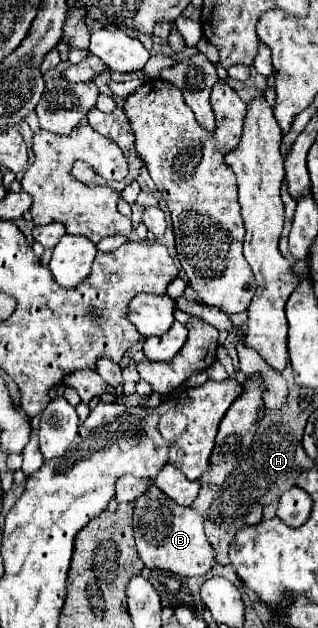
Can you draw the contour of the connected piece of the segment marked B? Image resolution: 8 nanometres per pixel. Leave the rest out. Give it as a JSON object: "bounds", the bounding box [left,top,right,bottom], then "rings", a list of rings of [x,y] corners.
{"bounds":[134,483,216,577],"rings":[[[152,483],[152,489],[134,503],[134,537],[142,563],[148,569],[170,571],[180,577],[210,575],[216,565],[216,553],[204,535],[202,523],[204,519],[194,509],[172,503],[172,499]]]}

